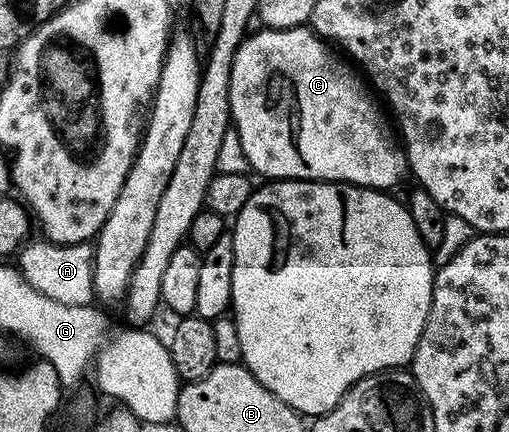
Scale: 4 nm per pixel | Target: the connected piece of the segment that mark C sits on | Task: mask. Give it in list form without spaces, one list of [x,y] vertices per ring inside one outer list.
[[[311,27],[273,28],[271,30],[259,31],[260,32],[253,31],[251,34],[245,36],[243,42],[240,43],[238,50],[234,54],[234,66],[230,74],[230,110],[232,111],[232,124],[238,134],[238,138],[241,139],[242,150],[245,152],[245,158],[248,160],[249,169],[251,169],[253,173],[261,172],[262,175],[268,176],[264,178],[267,178],[269,181],[330,180],[333,182],[343,182],[345,184],[359,184],[361,188],[392,190],[392,187],[394,187],[403,176],[406,176],[408,172],[408,158],[403,147],[398,143],[397,137],[394,135],[394,128],[390,123],[389,117],[382,111],[381,105],[374,99],[369,85],[361,79],[357,69],[348,62],[339,64],[339,62],[332,57],[333,49],[329,47],[321,37],[317,36]]]

